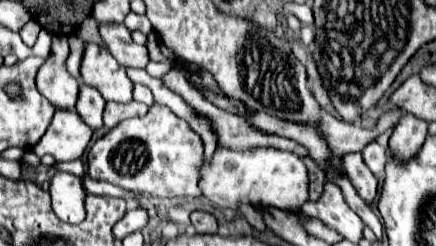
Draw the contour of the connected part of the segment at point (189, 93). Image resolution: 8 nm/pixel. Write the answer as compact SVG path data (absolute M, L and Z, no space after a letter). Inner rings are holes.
M172 68L172 70L166 72L160 80L162 80L162 84L164 84L166 88L170 88L170 90L176 92L178 96L182 96L184 102L186 102L198 116L202 116L202 118L206 118L206 120L210 122L212 132L214 132L216 138L218 138L218 146L228 146L230 150L232 150L232 148L240 148L240 150L246 150L246 148L248 148L248 150L250 150L250 148L278 148L278 150L294 152L294 154L298 154L298 156L308 156L308 150L306 150L304 146L296 144L294 140L286 140L286 138L272 136L272 134L262 134L262 132L258 132L256 128L252 128L244 118L238 118L236 114L230 114L230 112L214 106L208 98L204 98L204 94L200 94L200 90L196 90L196 88L184 78L184 74L182 74L180 70Z

